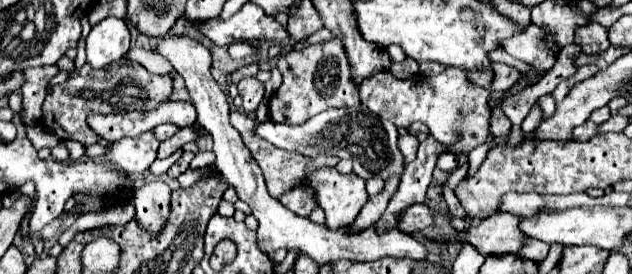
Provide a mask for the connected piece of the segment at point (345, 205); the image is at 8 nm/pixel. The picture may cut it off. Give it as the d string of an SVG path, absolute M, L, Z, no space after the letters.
M315 168L299 186L311 188L317 206L325 212L329 228L349 226L369 200L365 180L355 172L341 174L335 168Z

